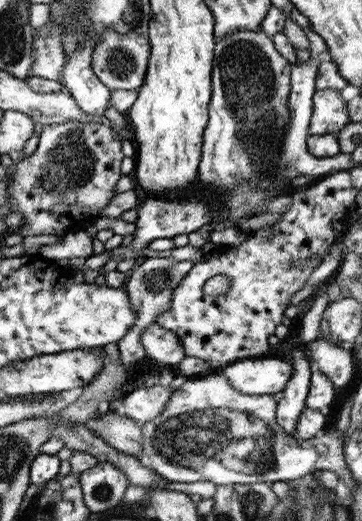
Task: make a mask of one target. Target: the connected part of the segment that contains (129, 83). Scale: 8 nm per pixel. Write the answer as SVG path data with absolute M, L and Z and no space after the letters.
M108 28L92 54L91 67L93 73L111 93L115 90L138 91L143 86L150 56L150 40L147 34L137 32L121 34L112 28Z

